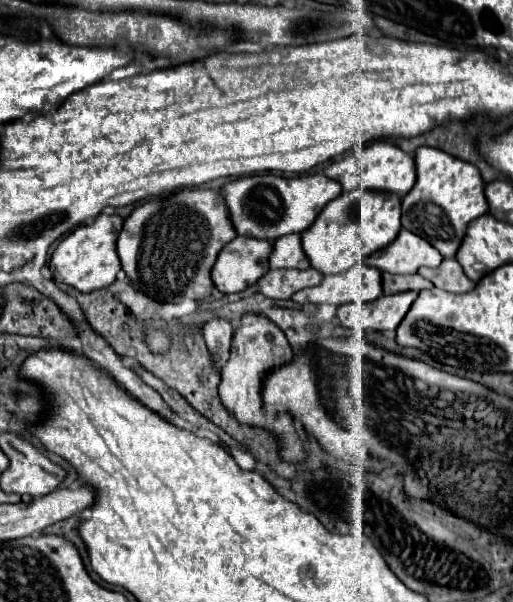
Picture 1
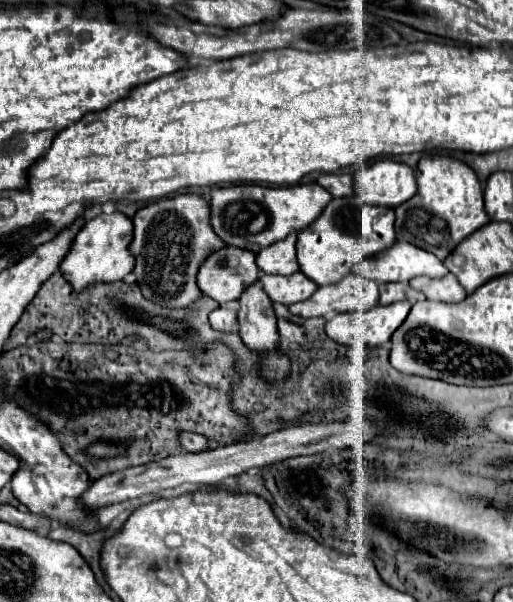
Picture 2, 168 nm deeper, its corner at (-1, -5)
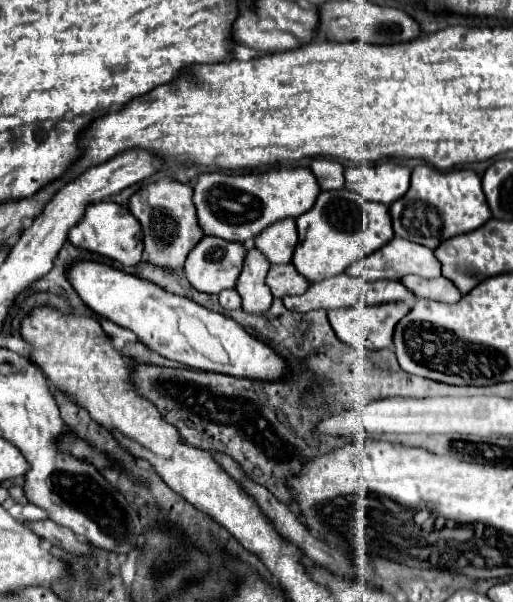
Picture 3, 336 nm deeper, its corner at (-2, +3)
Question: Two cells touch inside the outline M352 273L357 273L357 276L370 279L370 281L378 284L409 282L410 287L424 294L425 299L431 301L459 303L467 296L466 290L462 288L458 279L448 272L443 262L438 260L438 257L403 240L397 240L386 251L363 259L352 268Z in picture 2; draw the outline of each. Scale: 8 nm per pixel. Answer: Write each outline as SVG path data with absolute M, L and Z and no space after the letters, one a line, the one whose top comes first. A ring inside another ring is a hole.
M397 240L390 249L360 261L352 268L352 273L382 284L409 282L418 276L438 279L449 272L433 253L419 249L409 242Z
M452 273L438 279L425 276L413 277L409 284L410 287L424 294L425 299L431 301L459 303L467 296L466 290Z

